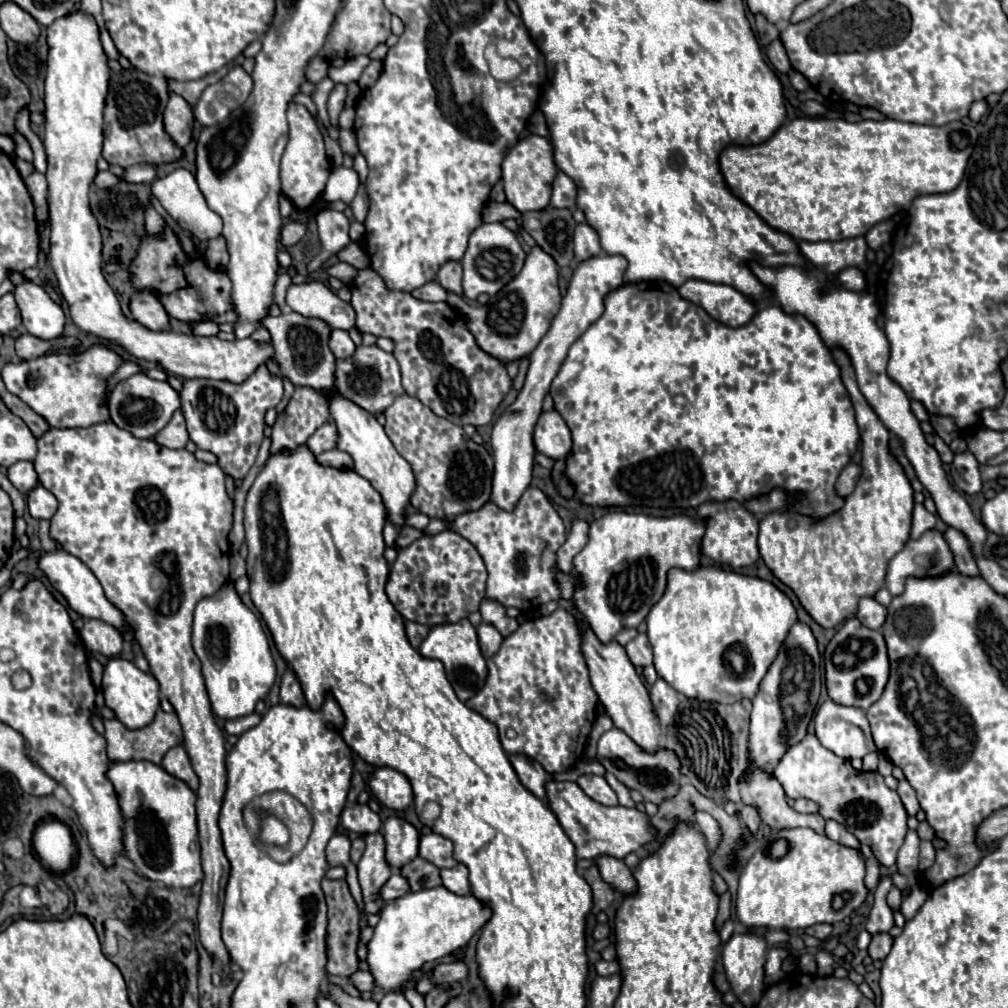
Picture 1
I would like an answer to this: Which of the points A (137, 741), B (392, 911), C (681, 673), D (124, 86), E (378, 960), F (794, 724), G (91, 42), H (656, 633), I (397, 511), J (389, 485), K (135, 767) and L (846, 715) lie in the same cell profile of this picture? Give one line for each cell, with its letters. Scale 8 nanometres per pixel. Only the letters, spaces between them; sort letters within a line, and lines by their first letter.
A
B E
C H
D
F
G
I J
K
L

